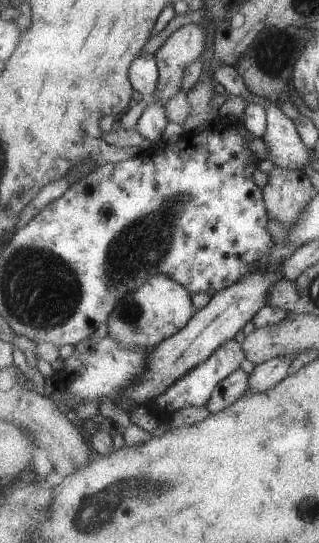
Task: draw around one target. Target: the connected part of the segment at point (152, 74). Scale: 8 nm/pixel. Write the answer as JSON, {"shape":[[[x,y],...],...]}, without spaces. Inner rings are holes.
{"shape":[[[143,53],[134,60],[130,68],[130,78],[136,91],[142,94],[154,95],[160,84],[161,69],[155,54]]]}

